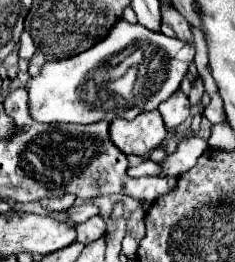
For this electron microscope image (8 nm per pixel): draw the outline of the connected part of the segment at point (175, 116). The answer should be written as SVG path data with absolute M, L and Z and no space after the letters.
M178 89L170 99L166 99L160 107L158 107L162 121L168 129L176 129L180 123L186 121L188 111L190 111L190 103L188 97Z

